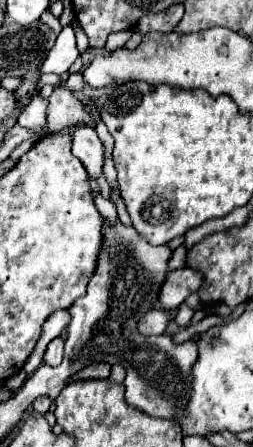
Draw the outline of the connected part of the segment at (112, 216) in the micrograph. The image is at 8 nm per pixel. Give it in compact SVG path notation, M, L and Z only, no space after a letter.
M94 195L94 201L96 201L96 207L98 207L98 211L100 211L100 215L104 217L104 219L108 219L112 225L118 221L118 213L116 213L116 205L112 203L112 201L108 201L108 199L104 199L102 195Z

